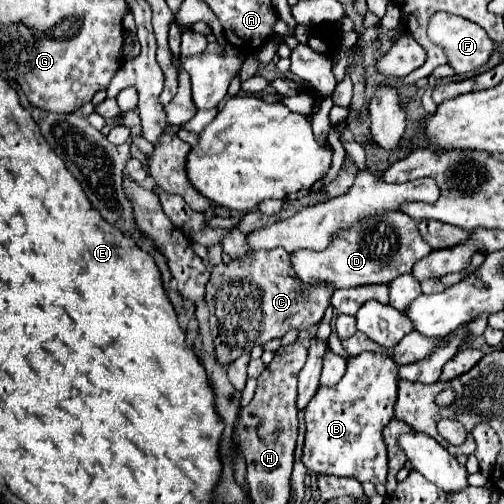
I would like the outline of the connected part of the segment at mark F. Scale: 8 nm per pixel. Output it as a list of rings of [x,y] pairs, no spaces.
[[[434,13],[434,17],[428,23],[428,37],[432,43],[436,43],[438,47],[444,49],[446,57],[448,57],[448,65],[458,73],[468,73],[468,71],[476,71],[480,65],[484,65],[490,57],[490,53],[494,51],[494,41],[488,39],[486,31],[464,19],[464,17],[456,17],[456,15],[448,15],[448,13]]]

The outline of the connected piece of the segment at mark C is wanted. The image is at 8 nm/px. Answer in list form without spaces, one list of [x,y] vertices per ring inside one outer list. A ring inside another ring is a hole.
[[[284,249],[254,251],[248,259],[216,265],[206,283],[206,305],[210,309],[210,329],[218,363],[226,367],[256,345],[280,339],[292,329],[302,331],[320,323],[330,305],[332,289],[332,283],[300,283],[290,253]]]

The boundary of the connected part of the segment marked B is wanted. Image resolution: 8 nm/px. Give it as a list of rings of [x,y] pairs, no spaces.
[[[360,353],[350,357],[346,375],[332,387],[320,387],[304,409],[306,441],[302,463],[308,471],[316,475],[366,479],[374,485],[384,483],[382,429],[394,417],[396,395],[398,365],[392,357],[384,353]]]

